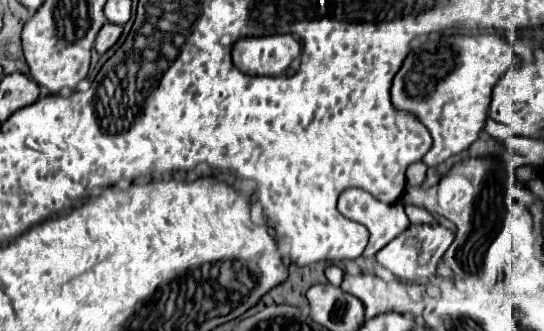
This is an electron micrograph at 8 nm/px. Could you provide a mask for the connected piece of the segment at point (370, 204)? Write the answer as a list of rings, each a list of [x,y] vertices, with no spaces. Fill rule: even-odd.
[[[360,188],[345,190],[338,200],[338,210],[343,216],[348,216],[360,224],[366,224],[370,240],[362,252],[364,258],[374,256],[380,248],[384,248],[390,240],[394,240],[410,226],[402,202],[388,206],[376,202],[368,192]]]

